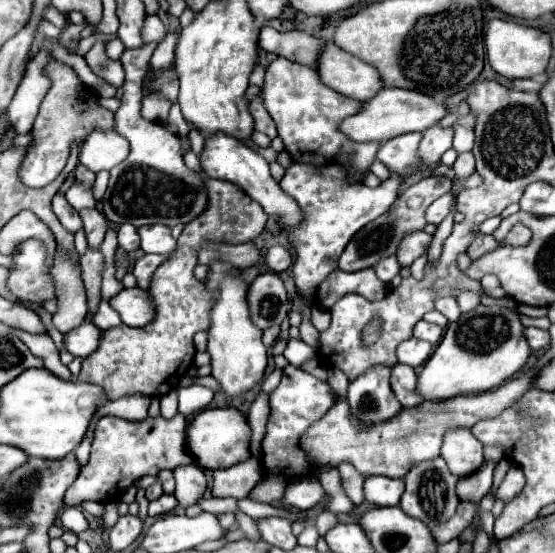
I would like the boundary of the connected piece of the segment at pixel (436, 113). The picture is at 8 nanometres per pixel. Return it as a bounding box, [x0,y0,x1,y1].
[340,88,448,142]

